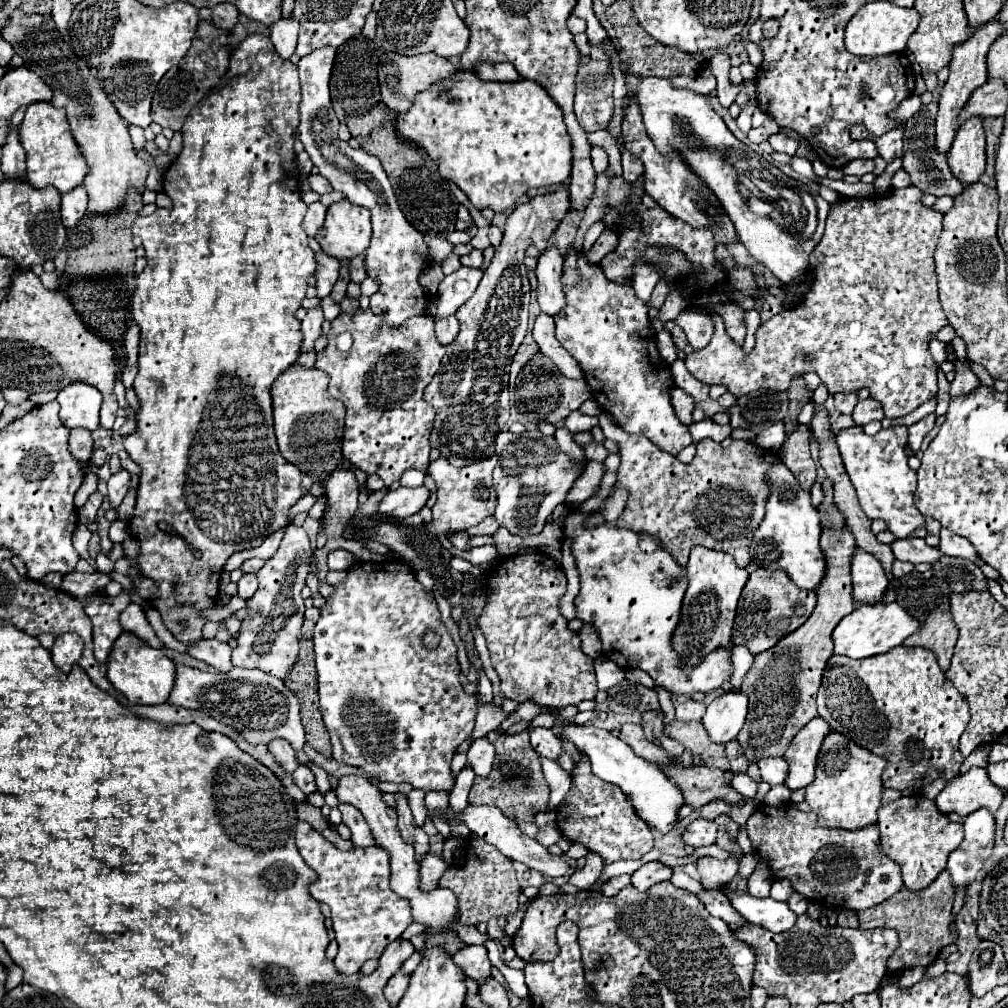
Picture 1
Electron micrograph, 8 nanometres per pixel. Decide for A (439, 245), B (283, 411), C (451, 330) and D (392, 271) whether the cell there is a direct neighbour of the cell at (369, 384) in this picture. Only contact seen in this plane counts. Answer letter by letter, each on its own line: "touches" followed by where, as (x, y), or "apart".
A: apart
B: touches (335, 399)
C: touches (436, 336)
D: touches (391, 325)

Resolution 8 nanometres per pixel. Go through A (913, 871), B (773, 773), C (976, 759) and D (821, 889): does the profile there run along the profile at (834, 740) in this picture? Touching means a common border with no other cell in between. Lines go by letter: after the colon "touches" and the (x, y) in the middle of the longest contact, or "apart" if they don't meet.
A: touches (877, 814)
B: apart
C: apart
D: touches (839, 827)

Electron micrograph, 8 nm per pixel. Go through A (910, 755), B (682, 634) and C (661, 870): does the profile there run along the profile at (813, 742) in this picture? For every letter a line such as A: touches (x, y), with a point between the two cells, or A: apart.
A: touches (824, 721)
B: apart
C: apart

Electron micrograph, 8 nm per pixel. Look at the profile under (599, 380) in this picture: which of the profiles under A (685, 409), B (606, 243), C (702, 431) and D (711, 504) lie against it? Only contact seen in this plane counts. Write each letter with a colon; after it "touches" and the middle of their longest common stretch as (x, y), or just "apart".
A: touches (674, 408)
B: touches (590, 261)
C: touches (690, 434)
D: touches (638, 433)

